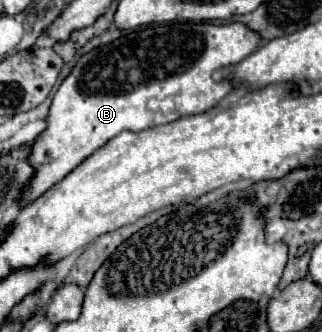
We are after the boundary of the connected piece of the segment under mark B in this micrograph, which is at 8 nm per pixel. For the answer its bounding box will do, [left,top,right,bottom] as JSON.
[20,21,260,207]

